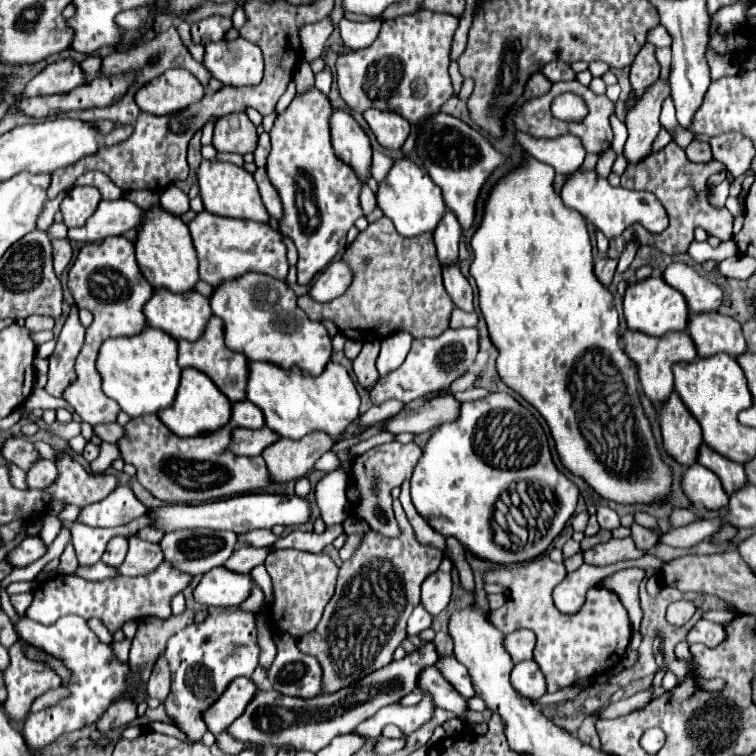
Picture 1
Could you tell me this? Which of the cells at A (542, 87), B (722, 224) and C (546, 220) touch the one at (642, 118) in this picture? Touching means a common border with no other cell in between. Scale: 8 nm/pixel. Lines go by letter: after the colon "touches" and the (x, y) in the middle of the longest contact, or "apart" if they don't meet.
A: apart
B: touches (639, 161)
C: apart

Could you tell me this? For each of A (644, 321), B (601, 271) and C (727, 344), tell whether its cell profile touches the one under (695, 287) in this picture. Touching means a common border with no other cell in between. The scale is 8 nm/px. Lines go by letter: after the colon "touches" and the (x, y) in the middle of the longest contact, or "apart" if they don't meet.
A: touches (676, 290)
B: apart
C: touches (703, 312)

